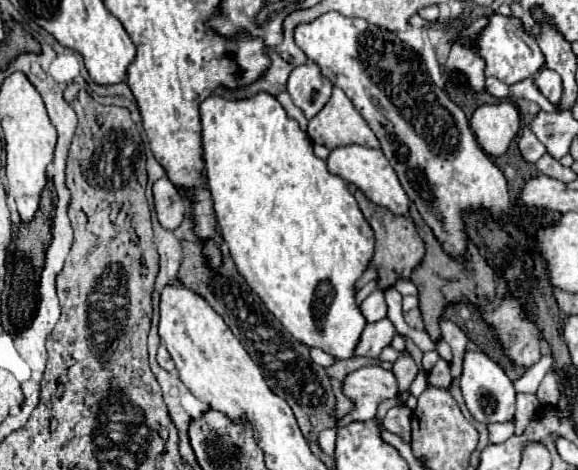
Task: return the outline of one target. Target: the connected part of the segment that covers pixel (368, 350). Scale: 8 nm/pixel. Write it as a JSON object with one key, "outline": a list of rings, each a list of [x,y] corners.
{"outline":[[[387,317],[385,321],[367,325],[361,333],[359,343],[355,345],[355,357],[379,357],[381,349],[391,343],[393,335],[395,335],[395,327]]]}

